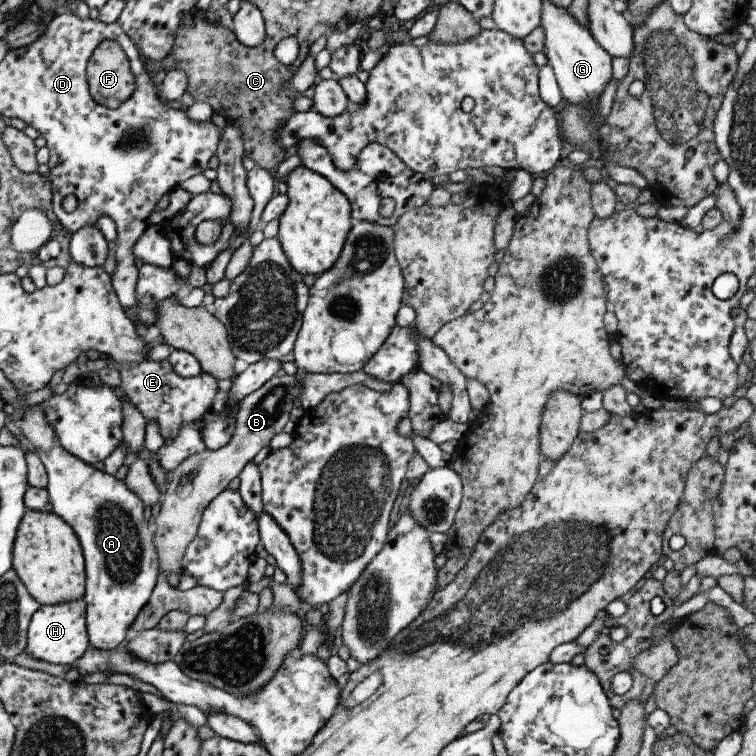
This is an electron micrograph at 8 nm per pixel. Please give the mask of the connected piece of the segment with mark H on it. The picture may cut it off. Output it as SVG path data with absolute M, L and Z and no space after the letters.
M82 598L59 605L39 605L26 629L24 653L47 664L73 665L90 647L84 617L85 604Z

